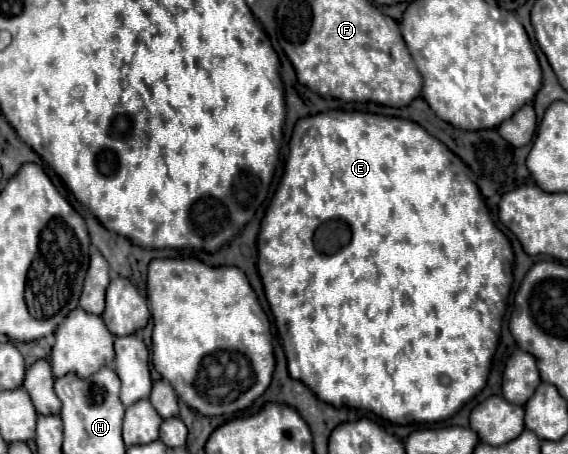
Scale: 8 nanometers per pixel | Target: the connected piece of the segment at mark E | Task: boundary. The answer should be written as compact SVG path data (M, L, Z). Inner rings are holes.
M324 111L296 123L284 177L262 219L258 235L258 273L266 289L276 329L286 327L280 337L288 347L292 345L294 351L294 355L288 355L290 375L308 385L316 397L328 405L338 409L368 409L398 425L436 423L458 413L462 405L486 385L492 355L500 337L506 299L512 287L514 251L508 237L494 225L494 221L490 225L490 213L478 185L462 169L458 171L452 161L458 161L458 157L444 143L408 119L390 119L362 111Z

